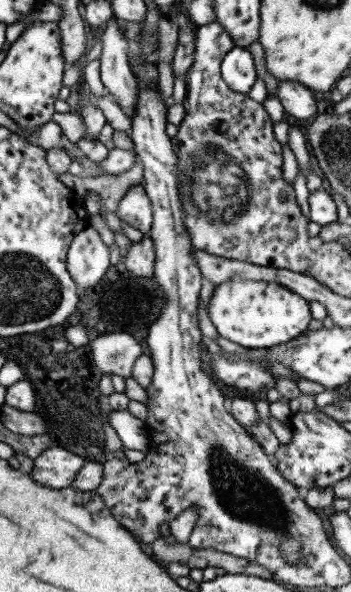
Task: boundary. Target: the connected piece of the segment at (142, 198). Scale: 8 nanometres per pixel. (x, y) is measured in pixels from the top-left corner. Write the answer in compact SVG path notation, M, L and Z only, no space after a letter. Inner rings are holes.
M144 182L130 186L125 196L119 200L114 214L141 233L149 233L153 223L153 203L145 191Z

